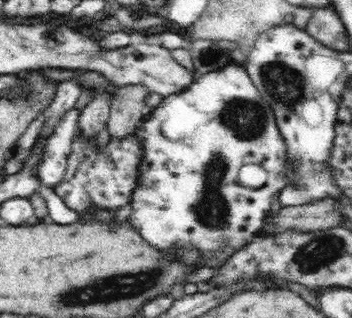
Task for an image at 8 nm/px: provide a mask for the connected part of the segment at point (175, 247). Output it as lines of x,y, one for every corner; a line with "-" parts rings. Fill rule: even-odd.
230,64
230,66
224,66
222,70
218,72
210,72
208,74
197,76
189,88
184,92
178,92
178,94
170,94
170,96
164,97
164,100
160,102
159,106
153,108
150,116
146,120
141,120
135,129
134,137
139,142
139,149
142,156
140,156
140,166
138,166
137,181
135,182
134,190
130,199
130,216
128,216
128,224
150,244
154,246
160,256
164,260
176,260
180,264
186,264
186,266
196,266
196,268
218,268
222,265
234,252
244,248
247,244
254,242
265,230
267,224
266,216
270,213
270,206
272,206
272,198
274,194
279,191
279,188
283,187
285,183
285,175
283,174
283,165
286,162
286,148
282,140
282,135
278,131
276,125
276,118
274,117
272,107
268,105
260,95
260,92
254,86
252,79
249,77
245,67
236,66
-
246,164
260,164
264,170
270,173
270,182
266,182
264,186
260,188
250,188
250,186
244,186
240,182
240,168
246,166

